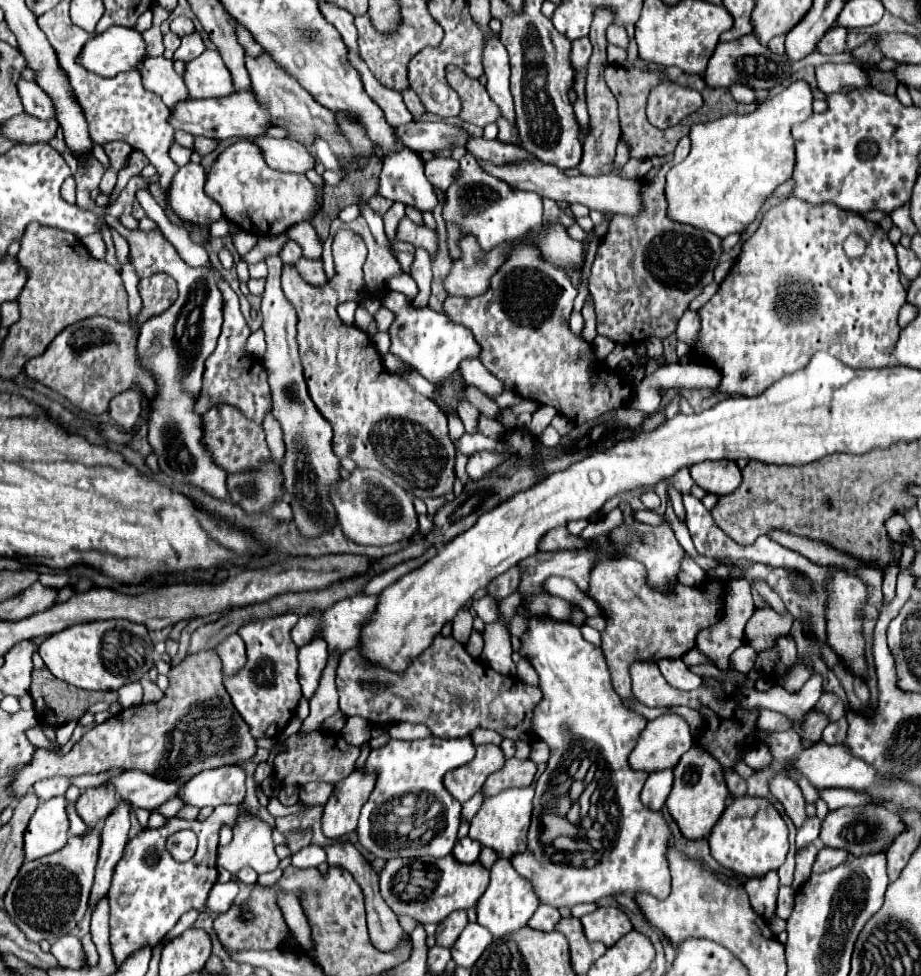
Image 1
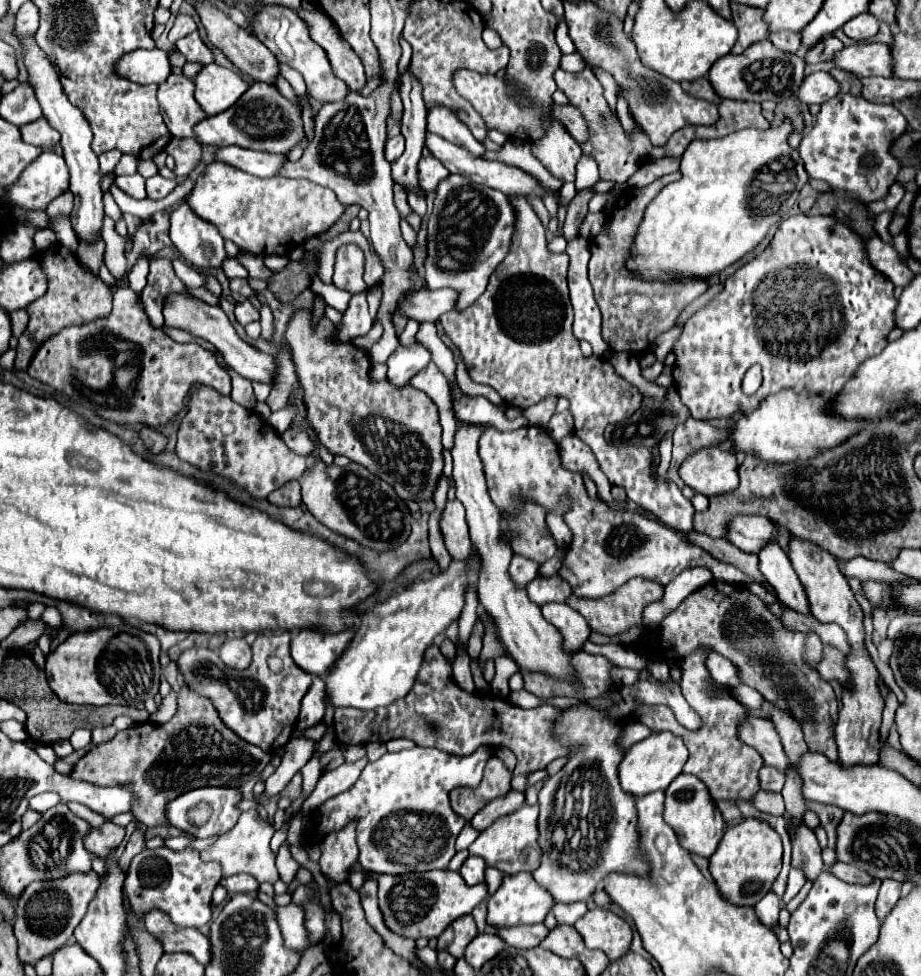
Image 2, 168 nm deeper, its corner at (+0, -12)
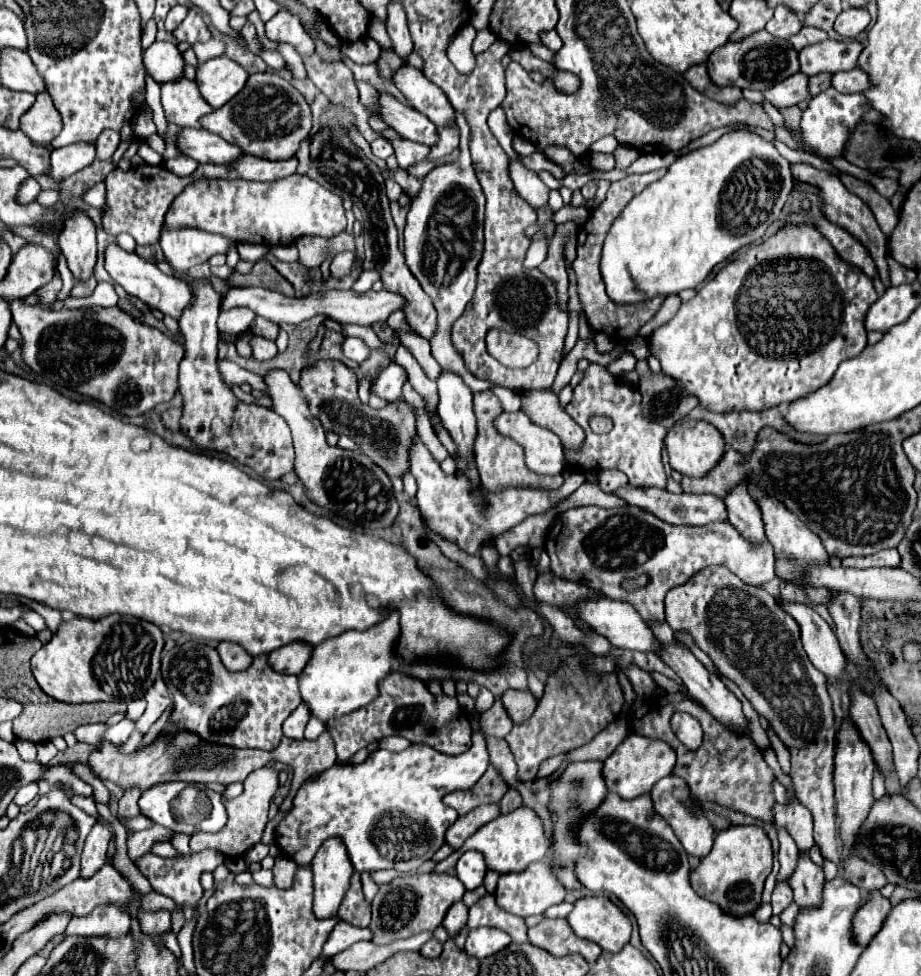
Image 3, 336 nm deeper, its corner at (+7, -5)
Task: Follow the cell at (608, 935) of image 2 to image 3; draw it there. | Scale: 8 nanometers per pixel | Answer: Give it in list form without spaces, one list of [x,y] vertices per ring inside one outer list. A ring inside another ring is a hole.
[[[606,896],[578,898],[566,920],[578,936],[594,940],[604,952],[622,950],[632,932],[632,924],[626,914]]]

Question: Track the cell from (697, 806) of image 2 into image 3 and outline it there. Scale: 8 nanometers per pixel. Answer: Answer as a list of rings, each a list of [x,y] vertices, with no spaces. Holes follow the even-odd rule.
[[[666,776],[666,780],[660,780],[658,784],[654,784],[650,796],[652,796],[652,802],[654,802],[654,810],[672,826],[676,838],[682,842],[682,846],[688,854],[702,858],[712,850],[714,828],[708,822],[708,818],[704,816],[704,812],[690,798],[690,788],[684,784],[682,778]]]

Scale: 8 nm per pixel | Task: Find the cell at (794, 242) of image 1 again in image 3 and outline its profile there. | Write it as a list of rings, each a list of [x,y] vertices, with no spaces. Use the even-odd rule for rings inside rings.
[[[812,224],[780,228],[774,236],[770,236],[762,244],[750,246],[742,258],[728,262],[710,282],[706,282],[702,286],[702,290],[698,290],[698,294],[690,302],[682,302],[678,314],[650,336],[650,340],[648,340],[650,352],[652,352],[652,356],[656,356],[660,360],[662,372],[666,372],[666,376],[678,380],[686,388],[686,392],[690,392],[690,396],[700,400],[700,406],[708,408],[710,412],[730,412],[730,410],[758,412],[758,410],[766,410],[766,408],[778,406],[778,404],[790,404],[798,398],[804,398],[804,396],[816,392],[824,384],[828,384],[830,378],[834,376],[838,364],[846,358],[858,356],[868,344],[864,320],[866,320],[866,312],[868,312],[870,304],[874,304],[874,300],[878,300],[878,294],[874,290],[872,278],[868,278],[862,270],[858,270],[858,274],[860,274],[858,284],[850,288],[846,284],[848,270],[850,270],[850,264],[846,264],[844,260],[838,260],[838,254],[834,252],[834,248],[830,248],[830,242],[822,234],[818,234],[818,228],[814,228]]]

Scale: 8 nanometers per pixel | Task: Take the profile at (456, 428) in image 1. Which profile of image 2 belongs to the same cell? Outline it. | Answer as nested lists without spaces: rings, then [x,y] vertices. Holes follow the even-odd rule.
[[[415,343],[413,347],[399,345],[399,349],[389,357],[387,381],[397,389],[403,389],[409,385],[413,375],[417,375],[417,371],[421,371],[421,367],[425,367],[425,363],[429,361],[431,353],[423,345],[419,343]]]

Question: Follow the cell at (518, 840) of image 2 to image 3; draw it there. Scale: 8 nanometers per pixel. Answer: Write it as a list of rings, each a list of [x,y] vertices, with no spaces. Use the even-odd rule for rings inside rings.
[[[520,806],[508,814],[502,814],[494,820],[490,820],[490,824],[484,824],[482,828],[478,828],[478,832],[474,832],[474,836],[470,836],[460,850],[439,862],[432,872],[455,874],[455,865],[466,850],[480,852],[490,870],[508,874],[508,872],[522,872],[528,864],[542,860],[548,850],[548,840],[544,836],[544,826],[542,826],[542,820],[538,818],[538,814],[532,808]]]

